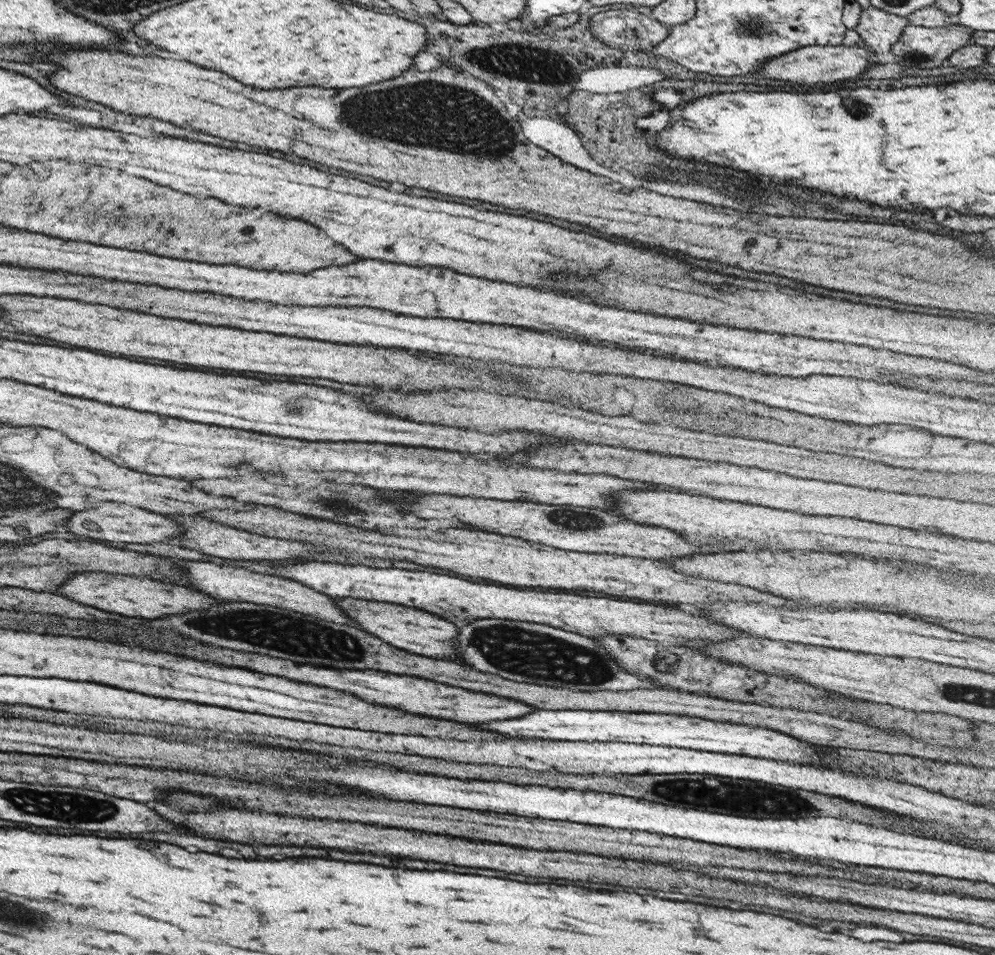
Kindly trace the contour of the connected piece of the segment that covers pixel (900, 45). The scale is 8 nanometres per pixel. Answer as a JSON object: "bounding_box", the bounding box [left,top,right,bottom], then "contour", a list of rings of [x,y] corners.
{"bounding_box":[890,21,971,66],"contour":[[[957,21],[939,27],[906,24],[890,50],[899,66],[938,66],[954,50],[968,44],[971,32],[971,28],[958,24]]]}

